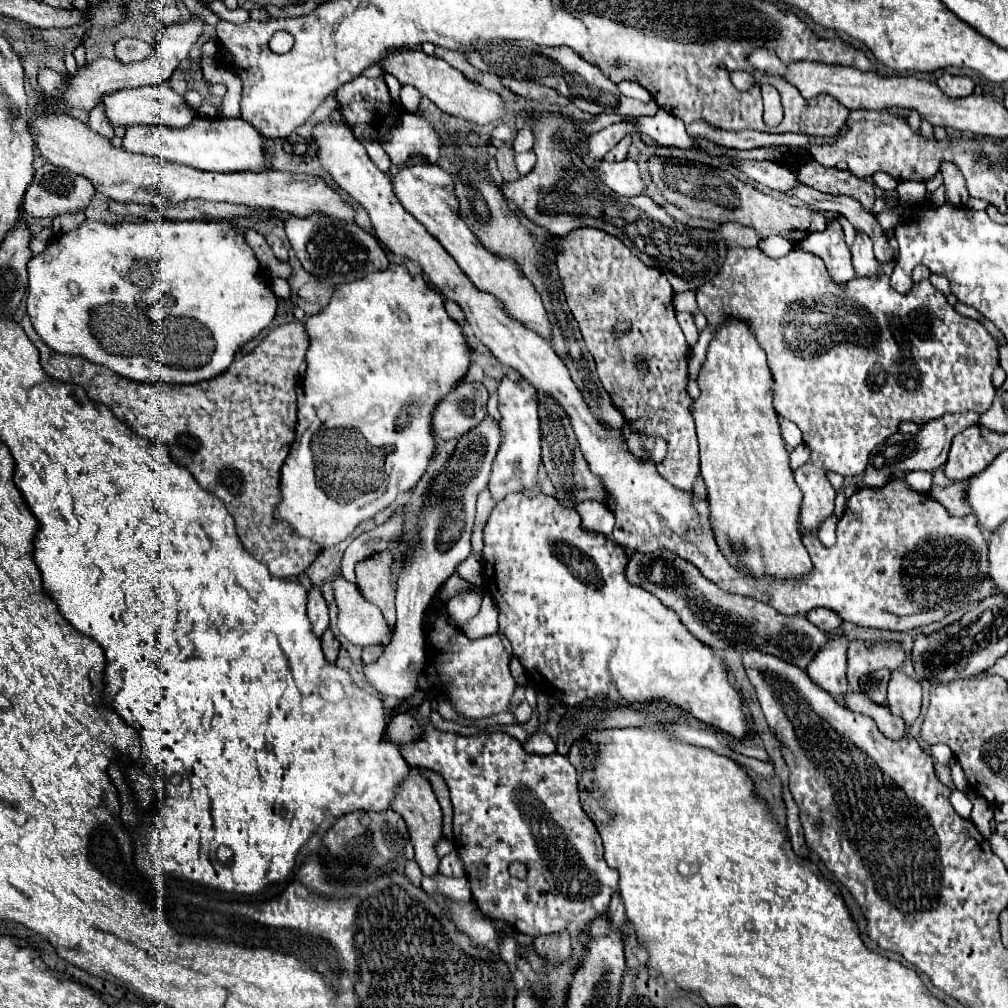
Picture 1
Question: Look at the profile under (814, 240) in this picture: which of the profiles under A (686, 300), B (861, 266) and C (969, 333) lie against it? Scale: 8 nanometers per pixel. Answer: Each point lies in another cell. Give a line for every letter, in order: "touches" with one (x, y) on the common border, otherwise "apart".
A: apart
B: touches (854, 268)
C: touches (825, 265)

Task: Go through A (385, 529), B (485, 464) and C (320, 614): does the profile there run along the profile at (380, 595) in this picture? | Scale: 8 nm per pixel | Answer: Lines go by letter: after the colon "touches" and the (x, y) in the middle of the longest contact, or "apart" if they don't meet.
A: touches (372, 557)
B: touches (393, 597)
C: apart

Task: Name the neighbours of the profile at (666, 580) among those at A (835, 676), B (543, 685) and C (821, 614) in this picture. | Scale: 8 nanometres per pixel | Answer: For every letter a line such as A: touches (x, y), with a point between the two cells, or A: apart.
A: touches (816, 653)
B: touches (667, 607)
C: touches (816, 625)

